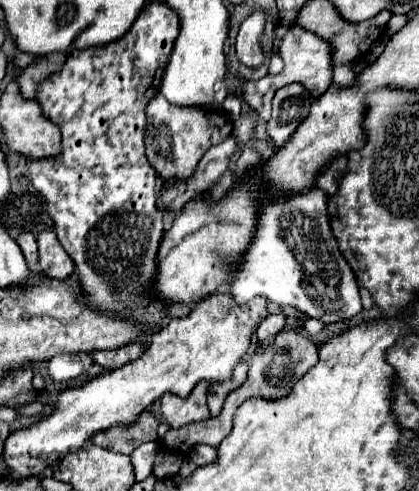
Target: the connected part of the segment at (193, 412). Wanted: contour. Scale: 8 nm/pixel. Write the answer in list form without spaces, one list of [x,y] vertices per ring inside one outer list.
[[[202,381],[202,385],[196,385],[192,389],[192,393],[188,397],[178,397],[174,393],[164,393],[162,395],[162,417],[174,427],[184,427],[190,423],[198,423],[210,417],[208,405],[206,405],[206,395],[208,395],[208,387],[206,381]]]

